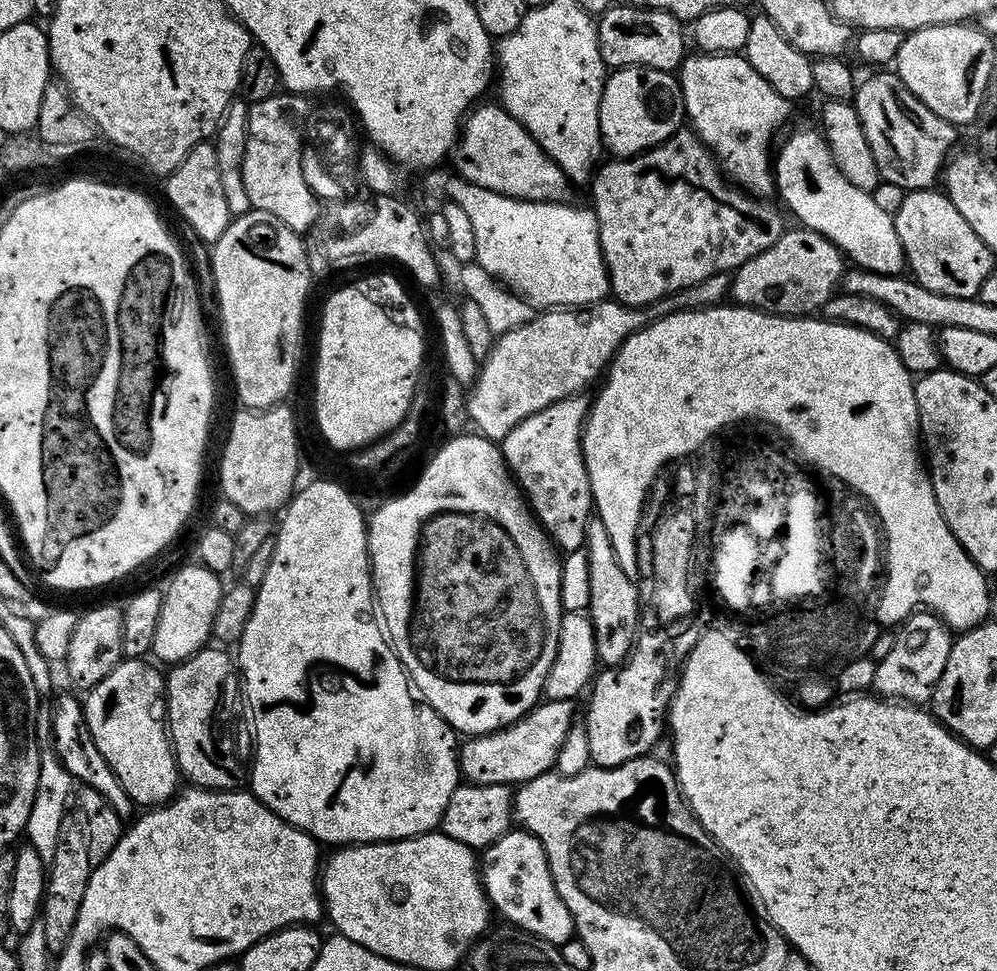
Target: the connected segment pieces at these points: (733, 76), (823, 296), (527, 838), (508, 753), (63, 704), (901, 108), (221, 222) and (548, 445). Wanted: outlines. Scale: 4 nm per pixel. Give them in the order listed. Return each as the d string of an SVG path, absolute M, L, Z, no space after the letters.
M700 52L695 55L685 55L678 69L684 114L691 131L745 189L768 194L774 188L774 160L768 157L772 135L787 122L793 105L742 54Z
M803 226L789 227L762 254L750 258L732 276L731 299L745 308L759 308L775 316L811 317L837 291L846 271L846 257L834 242Z
M509 830L483 849L478 863L488 900L499 915L501 912L508 919L505 921L511 927L520 928L557 946L573 939L576 927L572 915L570 910L566 910L566 902L562 902L554 886L546 850L542 842L534 838L534 834L523 830Z
M545 699L521 720L507 724L497 732L465 739L458 748L461 777L470 784L519 786L530 778L538 778L538 774L553 771L558 750L574 724L574 705L572 700Z
M60 696L51 711L51 747L55 749L61 766L69 772L73 781L80 783L81 780L86 787L93 788L101 796L99 799L109 804L122 818L131 817L134 812L133 802L126 794L126 790L122 790L122 782L116 777L114 770L110 770L106 758L102 758L102 754L98 754L98 746L94 746L94 738L84 724L83 703L72 696Z
M884 70L881 76L872 76L869 80L861 79L856 89L854 97L854 107L858 118L862 122L862 128L866 130L866 138L874 150L876 156L885 165L893 164L900 171L899 179L905 185L916 190L924 190L936 180L936 175L940 171L943 173L944 155L952 148L952 143L956 140L957 129L948 120L942 119L930 106L926 106L913 92L901 82L895 71Z
M211 143L194 146L184 161L167 177L168 200L176 207L176 212L192 227L192 232L208 246L222 238L228 228L230 213L228 199L222 182L222 170L218 166L218 154Z
M577 394L530 414L502 439L504 462L529 502L533 515L563 551L579 551L587 541L594 505L584 461L584 422L589 397Z

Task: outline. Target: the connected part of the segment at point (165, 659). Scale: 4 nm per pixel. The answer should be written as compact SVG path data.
M200 562L188 564L173 574L168 588L163 589L164 601L152 643L151 655L157 656L155 659L161 665L180 664L209 643L214 614L218 610L222 595L220 580L221 577L217 573L205 568Z

